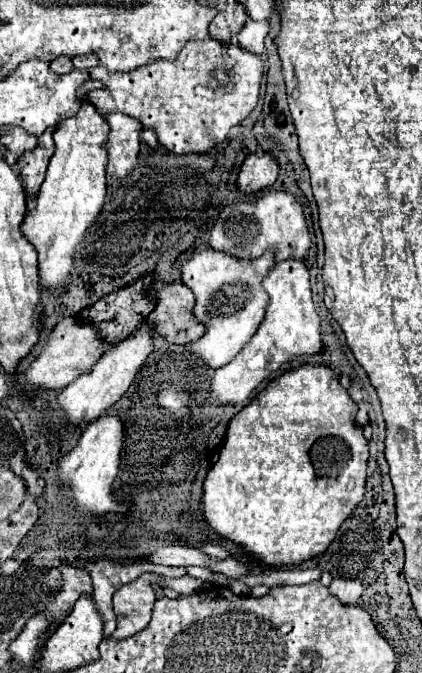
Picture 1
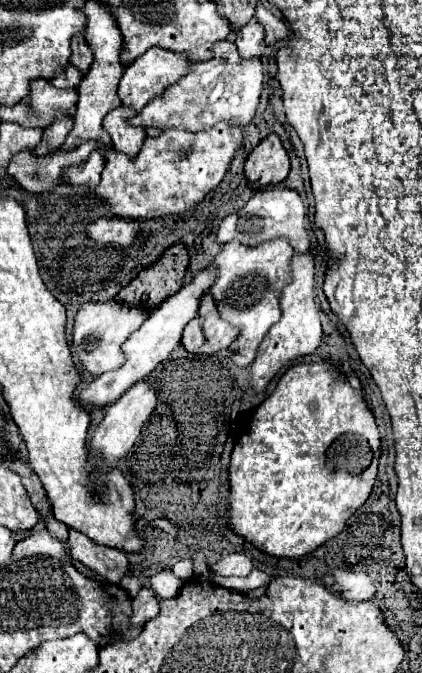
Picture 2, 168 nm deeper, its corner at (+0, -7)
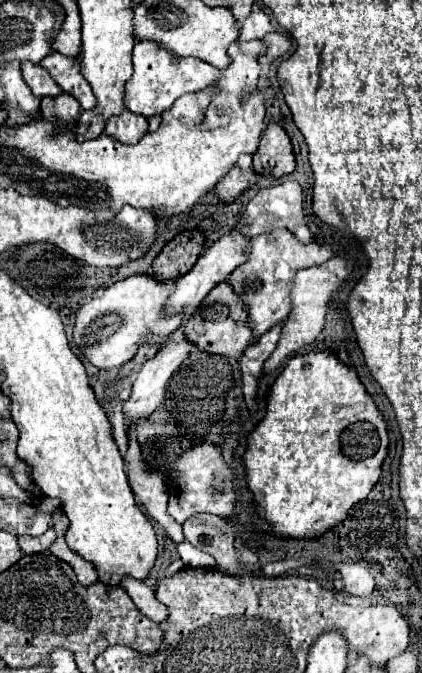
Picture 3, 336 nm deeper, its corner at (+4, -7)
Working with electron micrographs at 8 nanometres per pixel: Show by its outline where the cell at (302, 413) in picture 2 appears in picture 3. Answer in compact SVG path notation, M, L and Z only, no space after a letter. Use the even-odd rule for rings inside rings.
M316 352L316 354L304 354L304 356L294 356L286 368L280 372L280 376L276 378L272 390L270 390L270 396L268 396L268 406L266 406L266 414L264 418L256 424L256 428L248 434L248 446L246 446L246 452L242 456L242 464L244 464L244 470L246 470L246 482L254 494L254 506L256 506L256 512L260 518L264 518L270 526L272 526L272 532L276 536L284 536L284 538L318 538L322 536L326 530L334 528L336 524L340 524L346 516L348 516L348 510L364 500L372 486L378 482L380 478L380 466L388 454L388 432L386 432L386 424L384 424L384 418L382 414L378 412L376 404L372 402L372 398L368 396L366 388L362 386L362 382L358 380L356 376L356 370L342 364L334 354L330 352Z

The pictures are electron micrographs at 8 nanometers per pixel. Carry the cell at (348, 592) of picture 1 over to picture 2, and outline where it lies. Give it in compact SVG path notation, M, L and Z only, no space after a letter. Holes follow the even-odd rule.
M334 570L334 578L340 584L340 594L348 602L364 602L372 600L376 594L376 586L364 572L350 572L350 570Z

